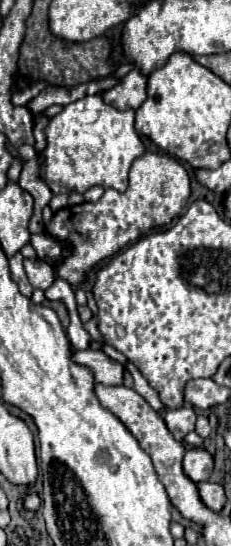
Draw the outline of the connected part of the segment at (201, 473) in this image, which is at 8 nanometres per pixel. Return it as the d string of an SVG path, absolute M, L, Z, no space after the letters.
M189 448L183 458L183 470L193 482L203 482L213 470L213 458L203 448Z

